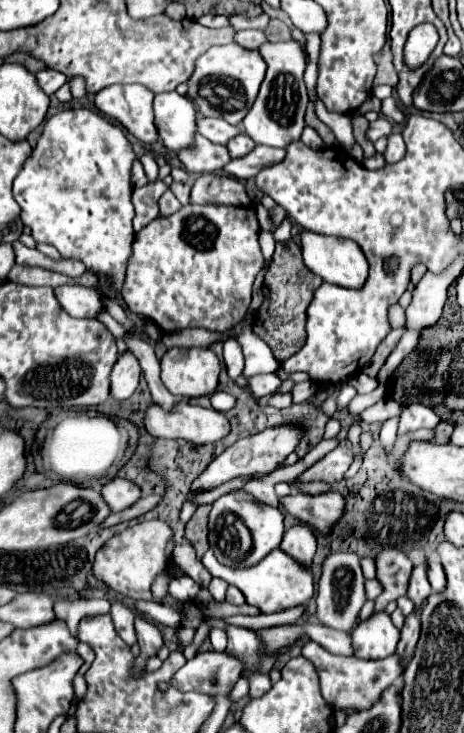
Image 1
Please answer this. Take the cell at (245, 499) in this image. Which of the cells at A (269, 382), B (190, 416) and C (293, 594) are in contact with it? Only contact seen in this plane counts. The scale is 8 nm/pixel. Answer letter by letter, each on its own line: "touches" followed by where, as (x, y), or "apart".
A: apart
B: apart
C: touches (239, 566)

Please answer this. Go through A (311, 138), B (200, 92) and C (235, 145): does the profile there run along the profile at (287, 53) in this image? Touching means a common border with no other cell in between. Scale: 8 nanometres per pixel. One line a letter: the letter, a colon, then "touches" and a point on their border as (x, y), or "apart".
A: touches (301, 132)
B: touches (259, 86)
C: touches (249, 136)

